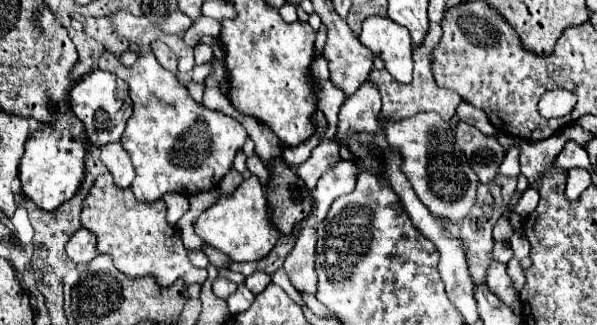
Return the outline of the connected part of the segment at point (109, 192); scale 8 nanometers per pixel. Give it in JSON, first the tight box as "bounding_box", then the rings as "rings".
{"bounding_box":[82,172,206,288],"rings":[[[106,172],[94,180],[84,204],[90,210],[82,210],[82,226],[98,238],[98,252],[108,254],[114,266],[128,278],[154,276],[156,284],[162,288],[170,286],[176,278],[182,278],[186,286],[194,282],[202,284],[206,280],[206,270],[192,266],[180,234],[166,224],[166,204],[162,200],[138,202],[130,188],[120,190]]]}

